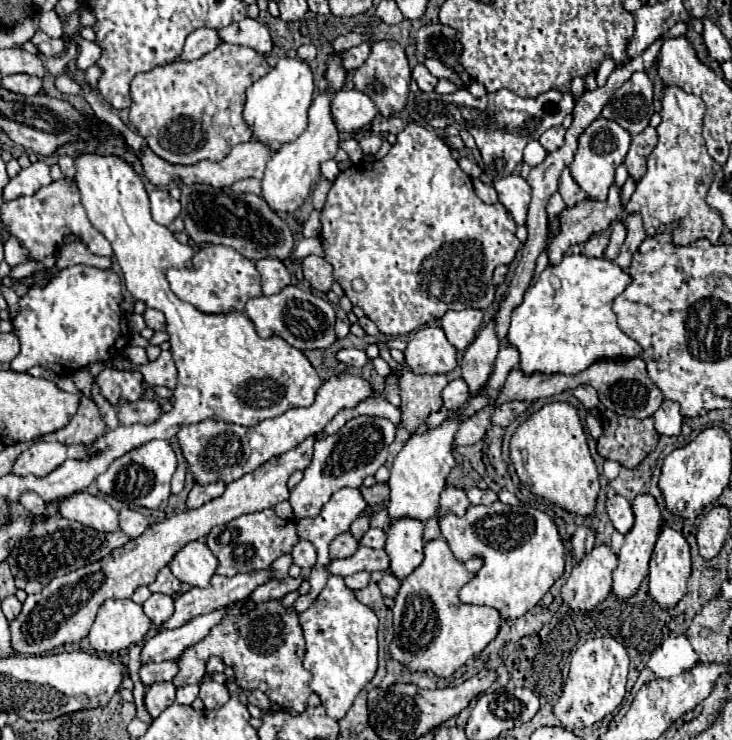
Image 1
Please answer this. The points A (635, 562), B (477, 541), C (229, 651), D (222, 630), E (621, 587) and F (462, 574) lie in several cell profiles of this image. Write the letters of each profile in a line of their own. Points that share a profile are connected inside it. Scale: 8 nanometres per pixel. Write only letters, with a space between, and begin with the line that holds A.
A E
B
C D
F

